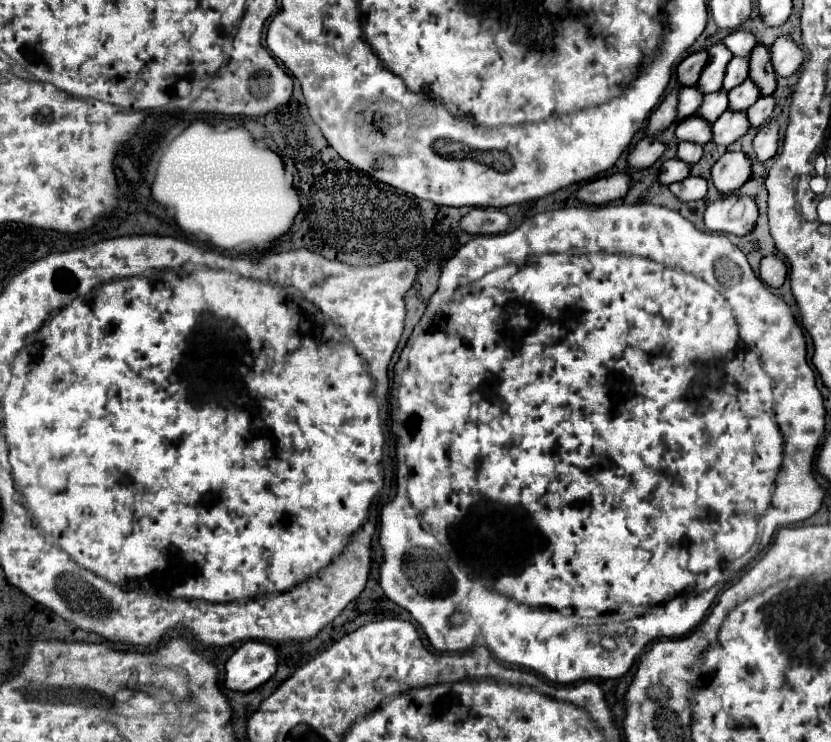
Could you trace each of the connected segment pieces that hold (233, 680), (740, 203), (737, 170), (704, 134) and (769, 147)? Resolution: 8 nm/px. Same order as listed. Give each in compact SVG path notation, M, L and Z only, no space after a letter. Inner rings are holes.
M244 642L226 662L224 684L230 690L250 692L270 680L278 666L278 652L264 642Z
M728 194L716 202L710 202L704 212L704 222L712 232L726 232L744 236L758 220L758 204L752 196Z
M726 152L712 166L712 182L718 192L734 192L752 176L752 160L744 152Z
M688 116L688 120L680 120L676 126L676 138L678 140L690 140L698 144L706 144L712 138L712 124L704 120L702 116Z
M772 120L772 122L758 128L758 134L754 138L754 152L756 152L756 158L760 162L764 162L776 154L778 140L780 140L778 130L780 130L778 120Z

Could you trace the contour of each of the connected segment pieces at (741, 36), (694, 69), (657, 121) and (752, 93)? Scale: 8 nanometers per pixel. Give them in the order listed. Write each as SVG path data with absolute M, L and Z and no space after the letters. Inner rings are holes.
M734 30L730 32L724 40L726 48L734 54L734 56L748 56L752 52L752 48L756 46L756 38L752 32L744 32L744 30Z
M706 50L694 52L688 58L684 58L678 66L678 82L684 84L684 86L696 86L706 62L708 62L708 52Z
M680 84L660 102L660 106L652 112L648 120L648 134L646 136L658 136L658 132L664 132L672 122L676 122L676 104L678 104L678 90Z
M744 80L744 84L740 84L728 92L728 98L730 98L730 110L744 112L760 98L760 92L758 92L756 84L752 84L750 80Z

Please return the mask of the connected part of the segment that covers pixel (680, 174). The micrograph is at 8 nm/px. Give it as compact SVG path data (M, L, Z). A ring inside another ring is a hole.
M672 158L672 160L664 160L662 170L660 170L660 182L662 184L672 184L678 180L684 180L690 174L690 164L684 164L684 160L680 158Z

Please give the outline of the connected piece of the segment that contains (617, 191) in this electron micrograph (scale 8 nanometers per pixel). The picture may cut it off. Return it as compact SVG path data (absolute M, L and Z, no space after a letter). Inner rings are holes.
M618 172L618 174L612 174L612 176L602 176L598 180L592 180L588 184L584 184L580 190L578 190L578 198L588 202L588 204L608 204L612 200L618 200L618 198L624 198L626 192L630 190L630 176L626 172Z

